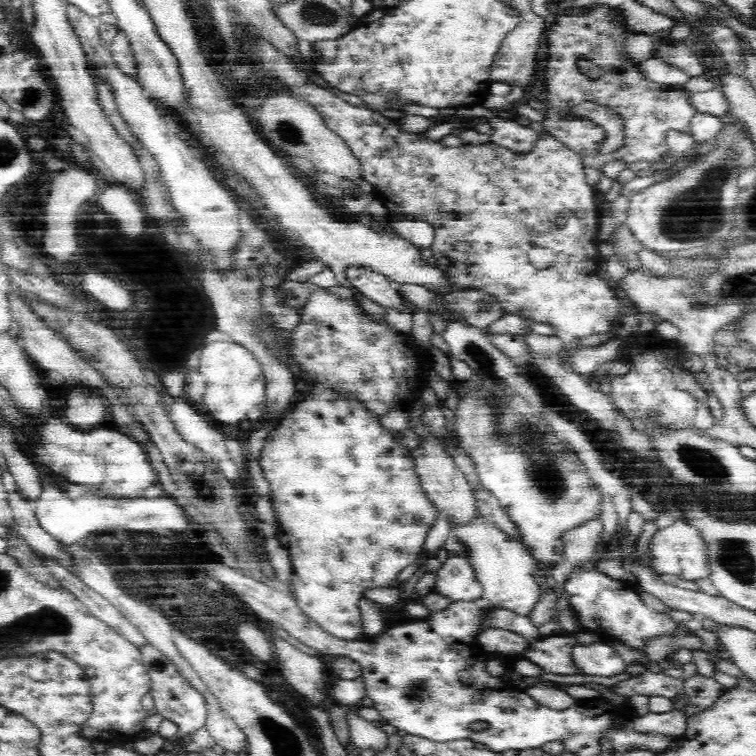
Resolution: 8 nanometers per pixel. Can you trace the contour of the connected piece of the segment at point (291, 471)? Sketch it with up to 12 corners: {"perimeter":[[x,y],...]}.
{"perimeter":[[299,399],[258,460],[302,613],[364,591],[441,516],[358,404]]}

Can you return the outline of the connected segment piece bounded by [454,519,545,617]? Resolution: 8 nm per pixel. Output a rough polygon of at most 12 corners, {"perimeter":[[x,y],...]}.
{"perimeter":[[484,519],[454,531],[478,606],[529,617],[543,594],[529,547]]}

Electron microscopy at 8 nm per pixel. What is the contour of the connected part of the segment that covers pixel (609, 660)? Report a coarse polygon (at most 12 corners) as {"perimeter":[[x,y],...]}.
{"perimeter":[[612,641],[576,644],[580,669],[610,677],[627,667]]}

